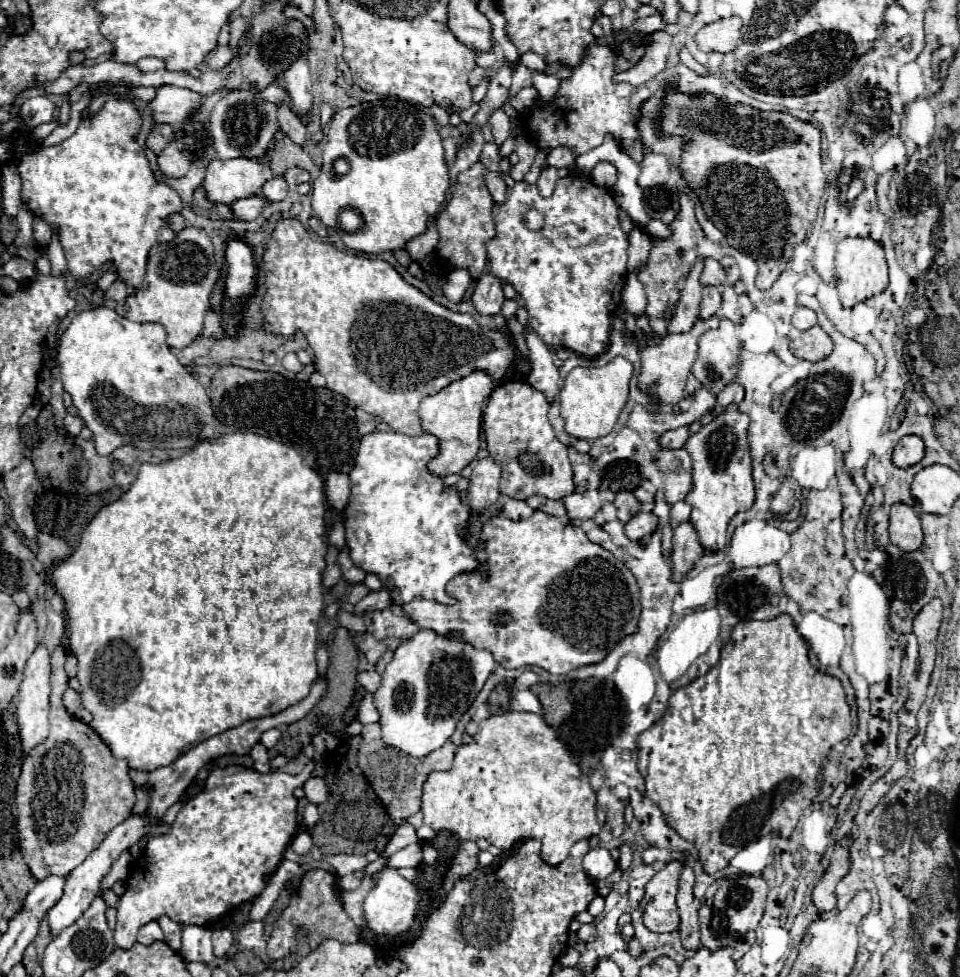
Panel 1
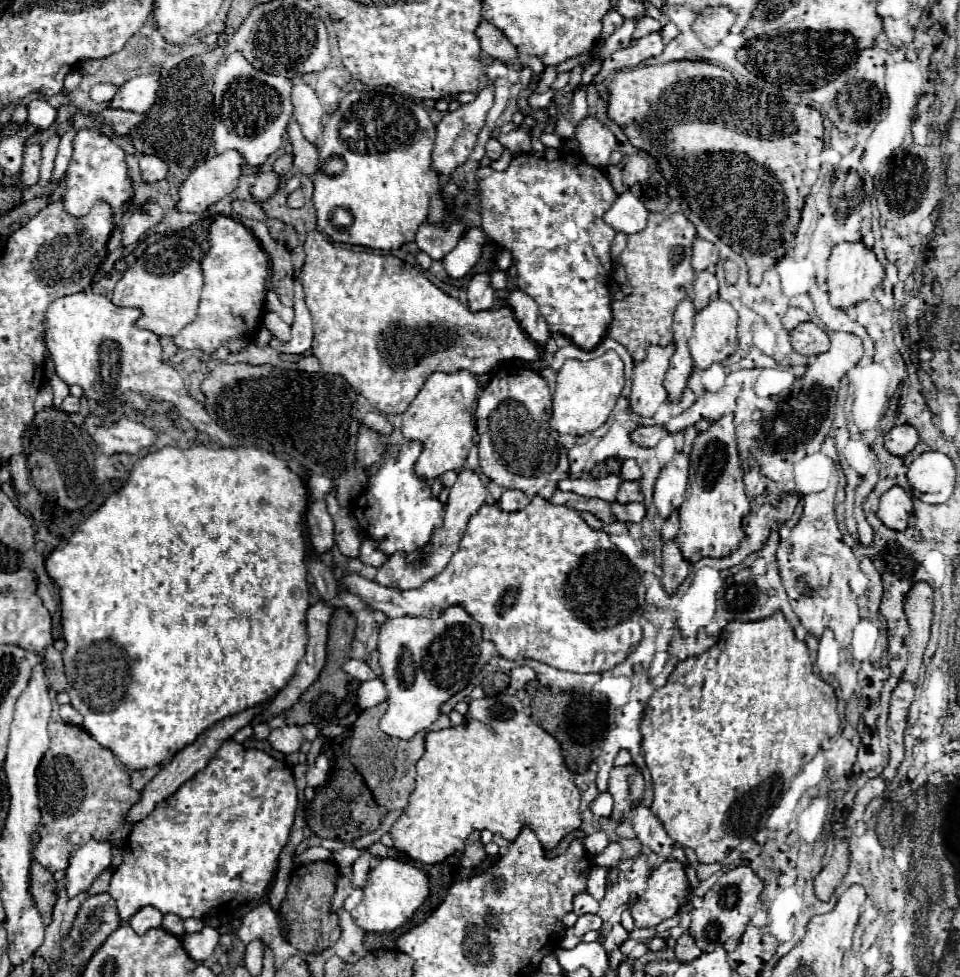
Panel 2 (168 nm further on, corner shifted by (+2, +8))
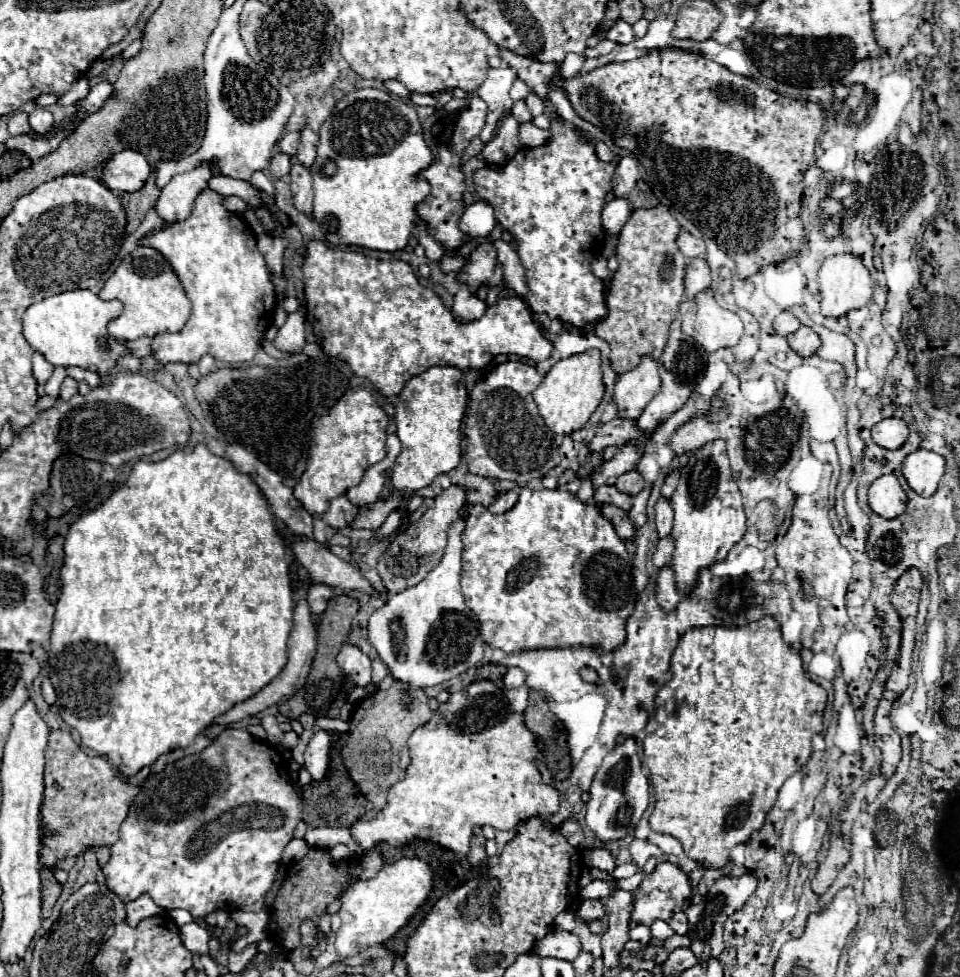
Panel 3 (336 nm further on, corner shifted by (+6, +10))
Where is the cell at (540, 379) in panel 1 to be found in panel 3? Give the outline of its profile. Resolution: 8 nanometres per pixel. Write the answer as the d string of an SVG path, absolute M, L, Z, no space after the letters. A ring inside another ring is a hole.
M497 240L495 242L495 248L497 248L497 254L499 254L499 262L503 266L503 280L505 280L505 286L515 290L521 298L527 296L529 288L527 288L527 276L525 276L525 268L521 266L519 262L519 256L513 252L513 248L503 242L503 240Z

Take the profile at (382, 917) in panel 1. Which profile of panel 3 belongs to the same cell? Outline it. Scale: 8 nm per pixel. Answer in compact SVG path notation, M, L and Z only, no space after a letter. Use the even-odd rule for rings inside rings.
M401 858L393 864L385 864L377 876L369 880L357 880L343 894L339 916L343 920L335 946L341 958L355 956L373 944L381 944L391 938L413 912L427 900L433 886L431 870L419 858Z

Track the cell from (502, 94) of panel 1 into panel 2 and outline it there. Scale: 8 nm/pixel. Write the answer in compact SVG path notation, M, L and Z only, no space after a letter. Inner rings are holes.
M485 86L471 104L459 106L455 112L447 112L441 118L441 122L435 126L437 128L437 138L435 138L433 164L431 164L433 172L437 172L439 176L453 174L461 164L467 162L467 158L469 158L469 154L471 154L471 150L477 142L477 134L485 126L485 116L487 116L491 106L493 106L493 86Z

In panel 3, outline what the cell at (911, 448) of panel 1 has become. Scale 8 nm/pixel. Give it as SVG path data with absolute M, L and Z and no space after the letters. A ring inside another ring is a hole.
M887 418L881 420L879 424L875 424L871 428L873 434L873 442L887 448L887 450L897 450L905 444L907 436L909 436L909 428L905 424L905 420L901 418Z

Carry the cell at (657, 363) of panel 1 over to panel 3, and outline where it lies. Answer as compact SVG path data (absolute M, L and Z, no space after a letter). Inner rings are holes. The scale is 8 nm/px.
M643 356L641 364L635 370L621 374L615 384L613 400L619 408L619 416L637 420L659 386L659 362L651 356Z

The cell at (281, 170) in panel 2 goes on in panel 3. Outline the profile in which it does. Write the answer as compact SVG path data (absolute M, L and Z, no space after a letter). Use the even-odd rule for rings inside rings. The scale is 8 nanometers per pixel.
M289 132L281 138L281 142L277 146L283 154L289 154L293 158L297 154L297 144L299 144L299 132Z

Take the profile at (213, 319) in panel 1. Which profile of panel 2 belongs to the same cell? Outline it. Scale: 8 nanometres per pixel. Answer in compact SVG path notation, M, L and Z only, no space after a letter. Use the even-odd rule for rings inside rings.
M215 216L211 220L207 240L211 248L201 258L205 284L201 292L199 314L195 322L191 322L173 338L173 342L181 350L201 350L211 354L213 350L225 346L231 354L237 354L251 344L255 332L263 324L269 256L261 248L255 234L239 220L229 216Z

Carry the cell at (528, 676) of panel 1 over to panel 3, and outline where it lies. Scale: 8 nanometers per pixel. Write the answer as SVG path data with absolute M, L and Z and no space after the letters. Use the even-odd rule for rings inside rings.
M509 668L507 674L503 676L503 684L505 688L519 688L525 684L525 672L521 668Z

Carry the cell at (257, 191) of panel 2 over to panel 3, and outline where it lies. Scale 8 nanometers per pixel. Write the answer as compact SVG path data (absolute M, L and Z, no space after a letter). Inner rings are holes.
M277 154L273 156L271 160L271 176L273 178L283 178L285 174L289 174L289 168L291 168L291 158L285 156L285 154Z

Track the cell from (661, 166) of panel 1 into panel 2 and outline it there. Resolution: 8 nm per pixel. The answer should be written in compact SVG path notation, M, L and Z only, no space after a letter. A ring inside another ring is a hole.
M641 154L629 156L627 164L623 166L623 184L627 188L631 188L637 182L645 182L649 176L651 176L651 172L649 172L649 162L645 160L645 156L641 156Z

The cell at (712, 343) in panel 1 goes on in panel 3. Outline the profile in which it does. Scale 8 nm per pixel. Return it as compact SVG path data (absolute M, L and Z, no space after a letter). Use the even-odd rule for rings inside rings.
M701 292L693 300L679 306L679 320L683 332L691 336L705 352L735 346L743 336L741 318L717 304L711 292Z

